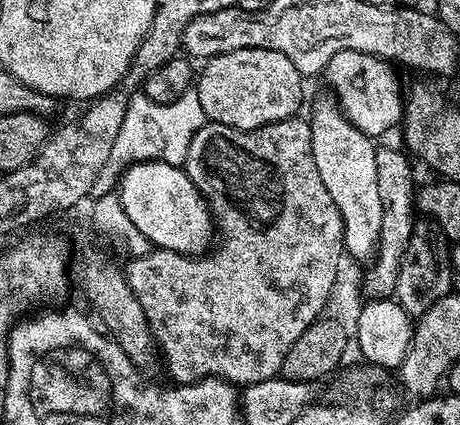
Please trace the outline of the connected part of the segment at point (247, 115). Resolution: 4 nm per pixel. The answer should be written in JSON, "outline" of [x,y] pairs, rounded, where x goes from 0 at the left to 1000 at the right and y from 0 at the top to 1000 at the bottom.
{"outline":[[[500,118],[452,136],[441,155],[437,169],[433,162],[422,209],[446,275],[459,289],[517,306],[552,306],[587,287],[637,280],[650,266],[643,261],[652,254],[663,191],[639,146],[630,146],[622,127],[604,127],[604,118]]]}

